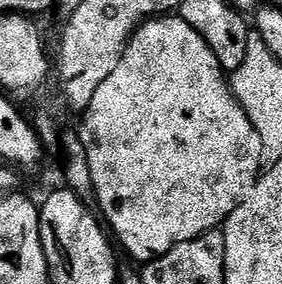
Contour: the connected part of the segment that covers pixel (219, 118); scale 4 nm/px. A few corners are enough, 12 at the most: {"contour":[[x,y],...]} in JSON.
{"contour":[[136,26],[77,131],[139,262],[222,228],[261,137],[201,33]]}

